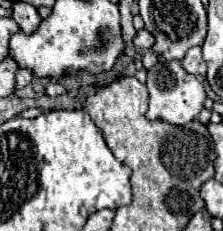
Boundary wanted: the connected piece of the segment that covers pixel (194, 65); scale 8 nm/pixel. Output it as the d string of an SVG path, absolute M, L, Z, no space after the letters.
M193 47L191 51L187 51L187 55L181 59L181 65L183 65L183 69L185 69L187 73L205 77L207 67L205 67L205 61L203 61L203 57L201 57L201 47Z

